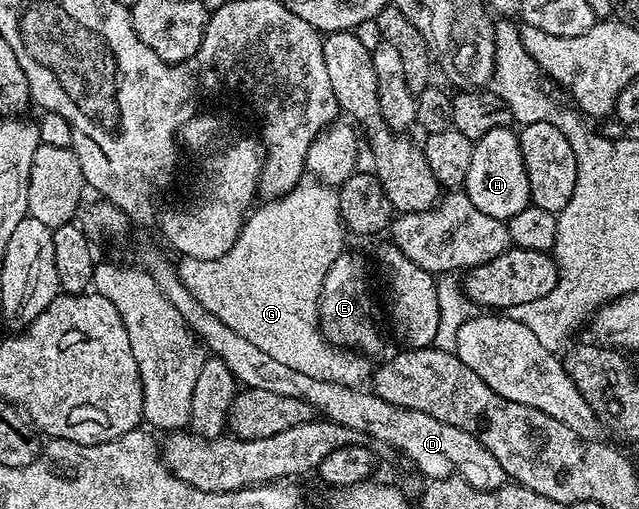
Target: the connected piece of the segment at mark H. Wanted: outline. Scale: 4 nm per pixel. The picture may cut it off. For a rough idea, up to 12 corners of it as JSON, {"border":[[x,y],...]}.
{"border":[[513,127],[474,141],[464,191],[503,222],[531,207]]}

